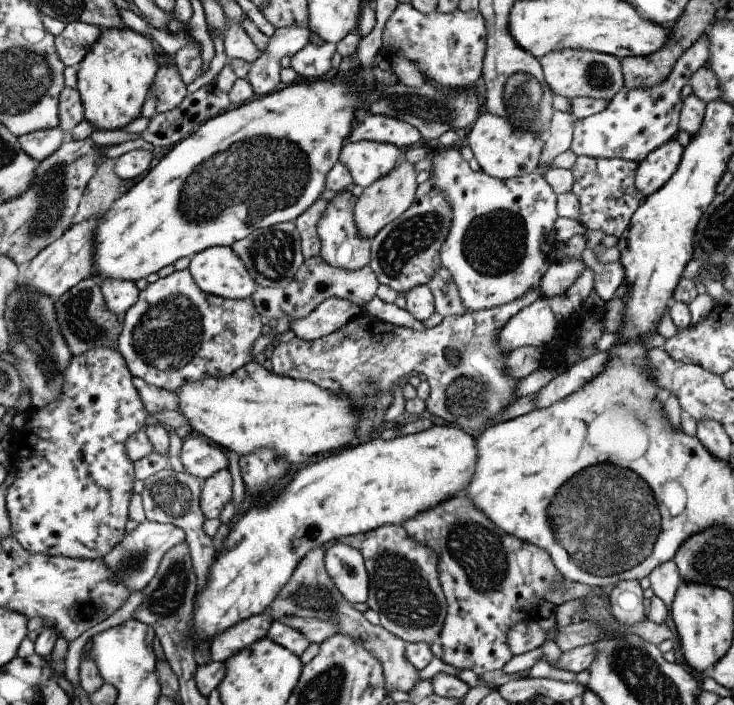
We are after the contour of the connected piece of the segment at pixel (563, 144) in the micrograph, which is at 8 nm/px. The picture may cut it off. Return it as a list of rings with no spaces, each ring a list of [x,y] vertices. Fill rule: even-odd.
[[[558,114],[551,130],[545,137],[544,148],[538,160],[538,166],[545,167],[551,165],[556,156],[562,154],[570,148],[573,140],[572,118]]]

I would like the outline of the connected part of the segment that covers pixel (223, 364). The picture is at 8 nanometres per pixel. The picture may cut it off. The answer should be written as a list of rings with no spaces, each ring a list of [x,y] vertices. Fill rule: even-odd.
[[[189,268],[160,278],[140,291],[138,301],[126,312],[122,333],[118,336],[118,350],[124,356],[128,370],[147,384],[170,392],[182,390],[186,382],[202,382],[204,378],[224,378],[246,366],[254,359],[254,344],[267,333],[267,322],[261,317],[252,298],[230,300],[206,294],[194,282]]]

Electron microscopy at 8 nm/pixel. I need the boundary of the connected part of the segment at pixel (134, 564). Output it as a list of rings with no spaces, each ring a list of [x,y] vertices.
[[[144,520],[135,530],[126,534],[120,544],[102,556],[102,562],[110,568],[110,574],[114,574],[114,582],[122,582],[128,592],[144,590],[156,575],[164,554],[180,542],[185,542],[185,534],[178,526]]]

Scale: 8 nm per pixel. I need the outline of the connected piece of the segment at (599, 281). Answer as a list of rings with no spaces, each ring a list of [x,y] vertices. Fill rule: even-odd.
[[[586,248],[581,254],[581,260],[586,266],[594,272],[594,291],[605,303],[614,298],[616,290],[624,282],[625,271],[619,262],[616,264],[604,264],[596,258],[592,250]]]

